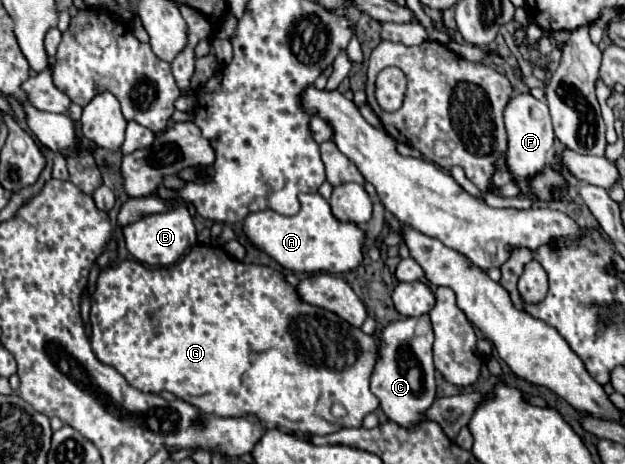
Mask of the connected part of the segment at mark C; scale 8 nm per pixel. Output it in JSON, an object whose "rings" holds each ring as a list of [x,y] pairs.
{"rings":[[[428,315],[410,317],[386,325],[380,333],[378,361],[372,371],[372,393],[380,399],[382,411],[398,425],[418,425],[420,413],[436,399],[432,363],[432,327]]]}

